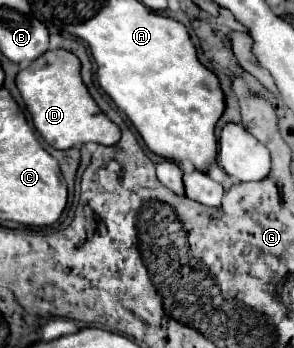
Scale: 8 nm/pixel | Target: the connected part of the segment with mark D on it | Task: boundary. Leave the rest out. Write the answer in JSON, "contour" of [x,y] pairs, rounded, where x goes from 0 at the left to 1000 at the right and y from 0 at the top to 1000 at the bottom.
{"contour":[[[163,144],[95,195],[54,218],[61,259],[109,328],[116,368],[190,431],[231,431],[265,414],[327,408],[347,420],[388,420],[408,402],[408,368],[340,322],[333,299],[306,276],[293,241],[272,224],[272,172],[231,144]]]}

